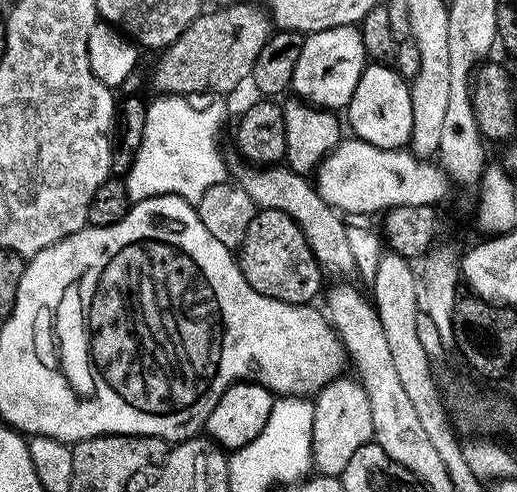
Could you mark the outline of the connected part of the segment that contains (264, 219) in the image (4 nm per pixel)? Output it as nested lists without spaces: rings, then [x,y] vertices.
[[[278,209],[257,210],[246,237],[238,248],[238,262],[242,277],[258,293],[283,303],[308,305],[325,286],[325,272],[317,261],[302,229],[286,213]]]

